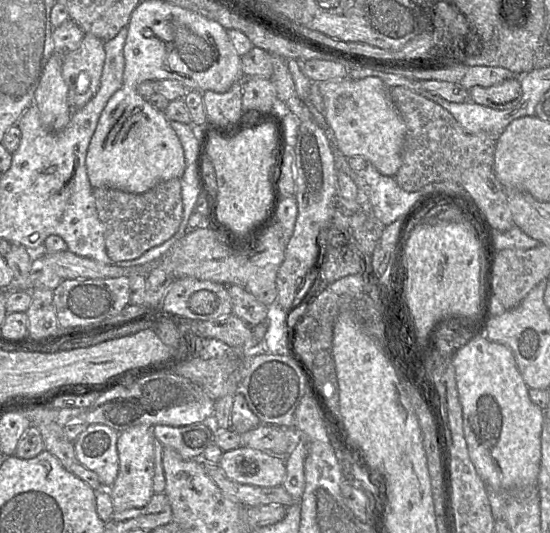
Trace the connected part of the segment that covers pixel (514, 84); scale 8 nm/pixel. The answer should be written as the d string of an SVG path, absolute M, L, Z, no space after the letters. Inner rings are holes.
M520 76L506 79L490 87L474 86L469 89L469 99L479 105L497 110L515 106L521 97Z

